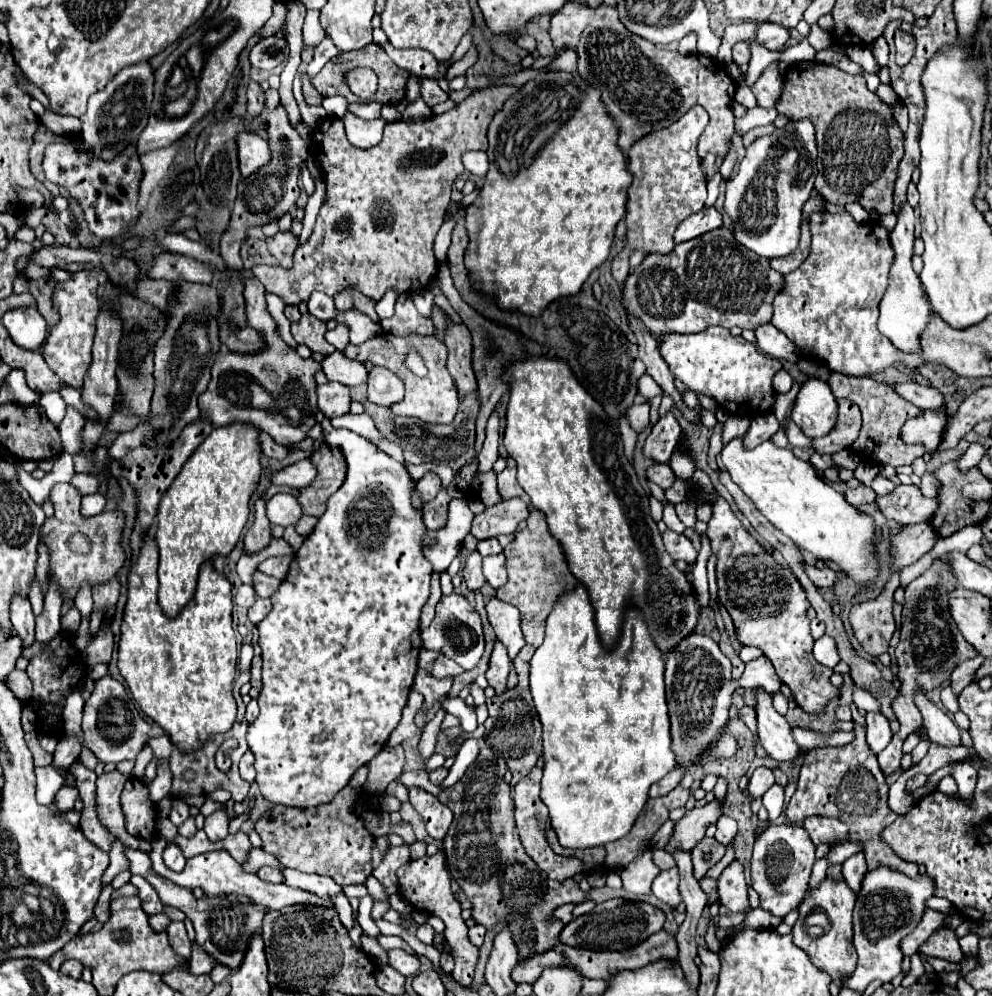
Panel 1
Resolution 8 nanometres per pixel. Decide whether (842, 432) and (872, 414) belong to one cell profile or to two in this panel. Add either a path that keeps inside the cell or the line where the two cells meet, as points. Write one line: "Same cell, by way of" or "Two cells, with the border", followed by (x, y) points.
Two cells, with the border (838, 400), (848, 399), (853, 401), (853, 403), (859, 406), (862, 413), (861, 432), (855, 440), (852, 440), (847, 449)

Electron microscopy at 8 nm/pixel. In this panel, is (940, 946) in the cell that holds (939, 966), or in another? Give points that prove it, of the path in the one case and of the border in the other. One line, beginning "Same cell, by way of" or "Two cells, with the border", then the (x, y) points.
Two cells, with the border (927, 958), (938, 957), (941, 959), (946, 959), (947, 961), (952, 961), (960, 964)

